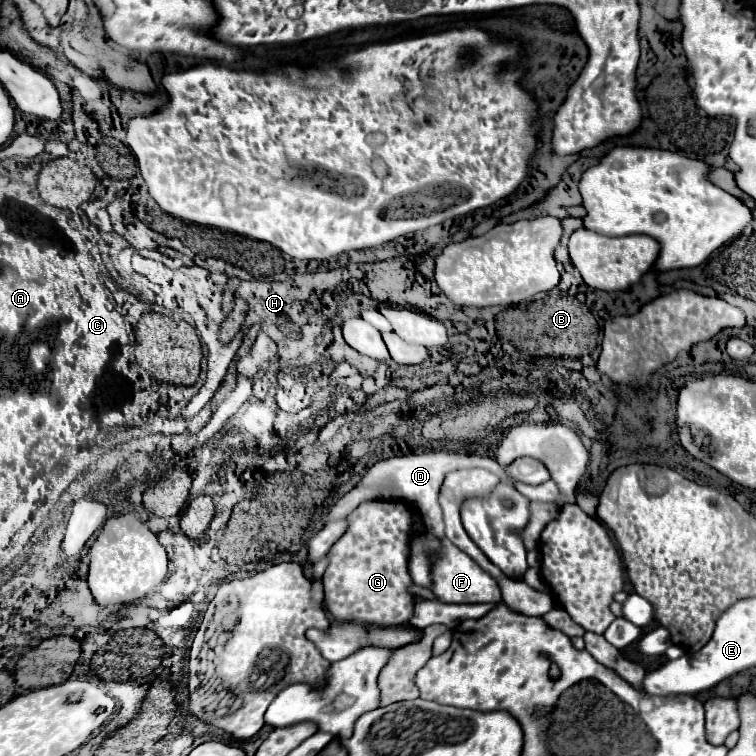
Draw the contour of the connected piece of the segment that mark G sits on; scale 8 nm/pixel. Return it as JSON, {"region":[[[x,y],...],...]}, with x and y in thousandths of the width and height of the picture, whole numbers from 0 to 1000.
{"region":[[[483,664],[462,683],[459,704],[435,728],[435,749],[427,759],[430,802],[446,823],[485,823],[491,828],[530,828],[544,820],[549,791],[541,786],[544,762],[538,757],[541,714],[546,704],[546,675],[536,664]]]}

